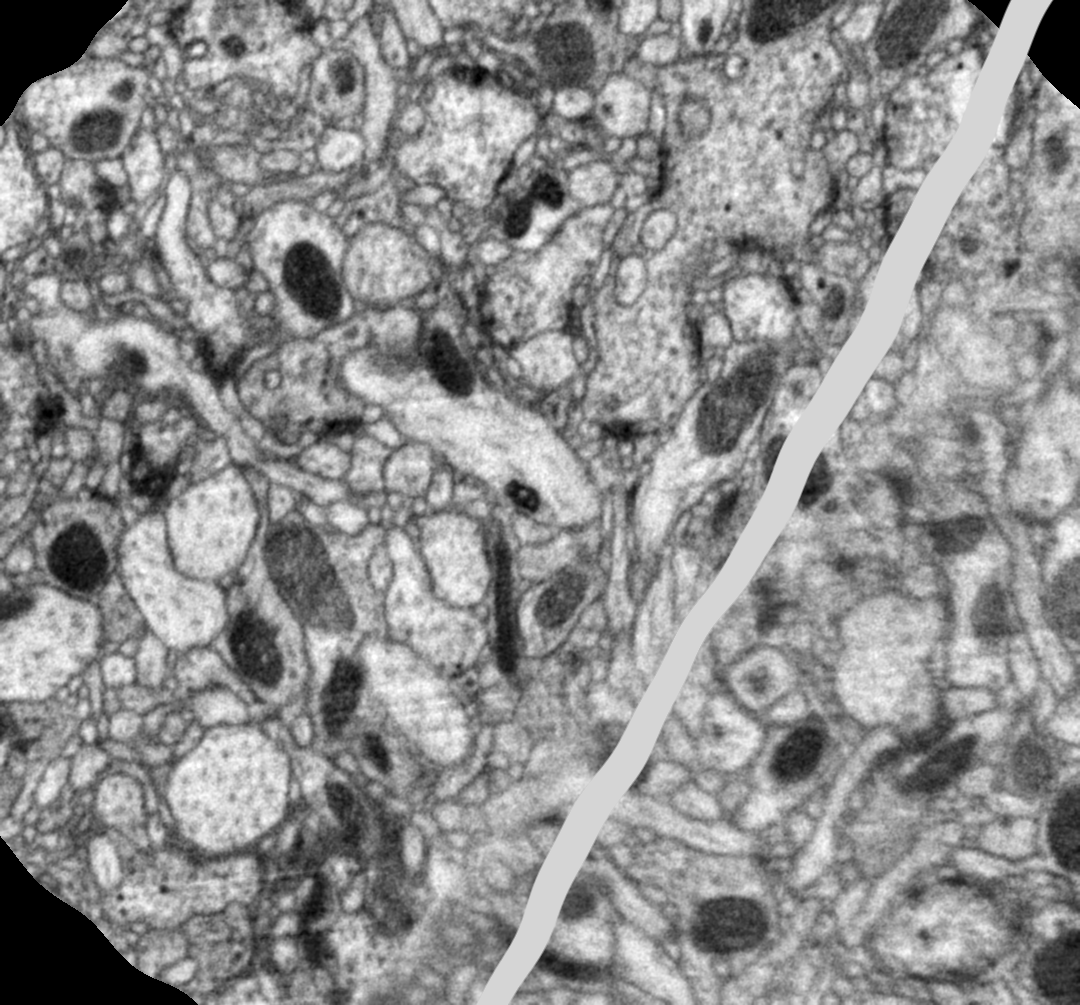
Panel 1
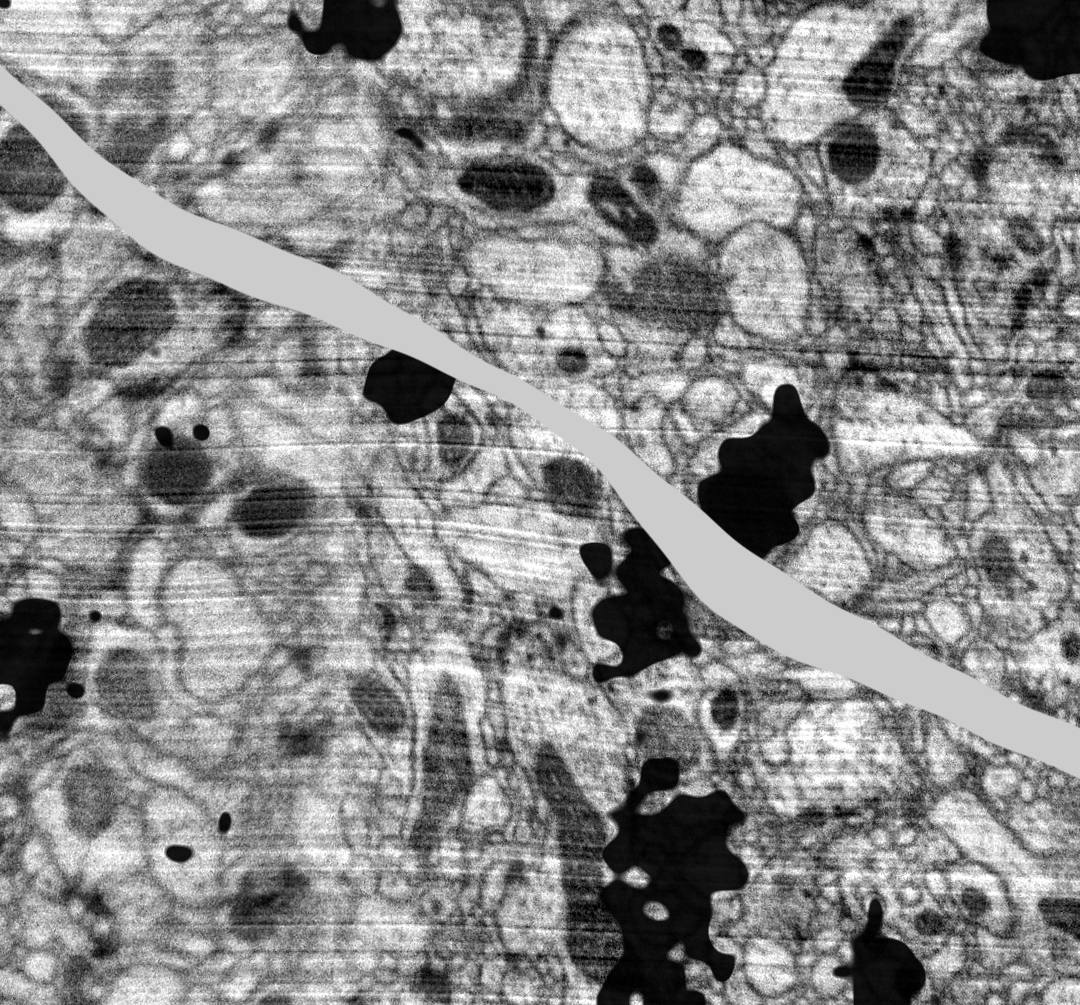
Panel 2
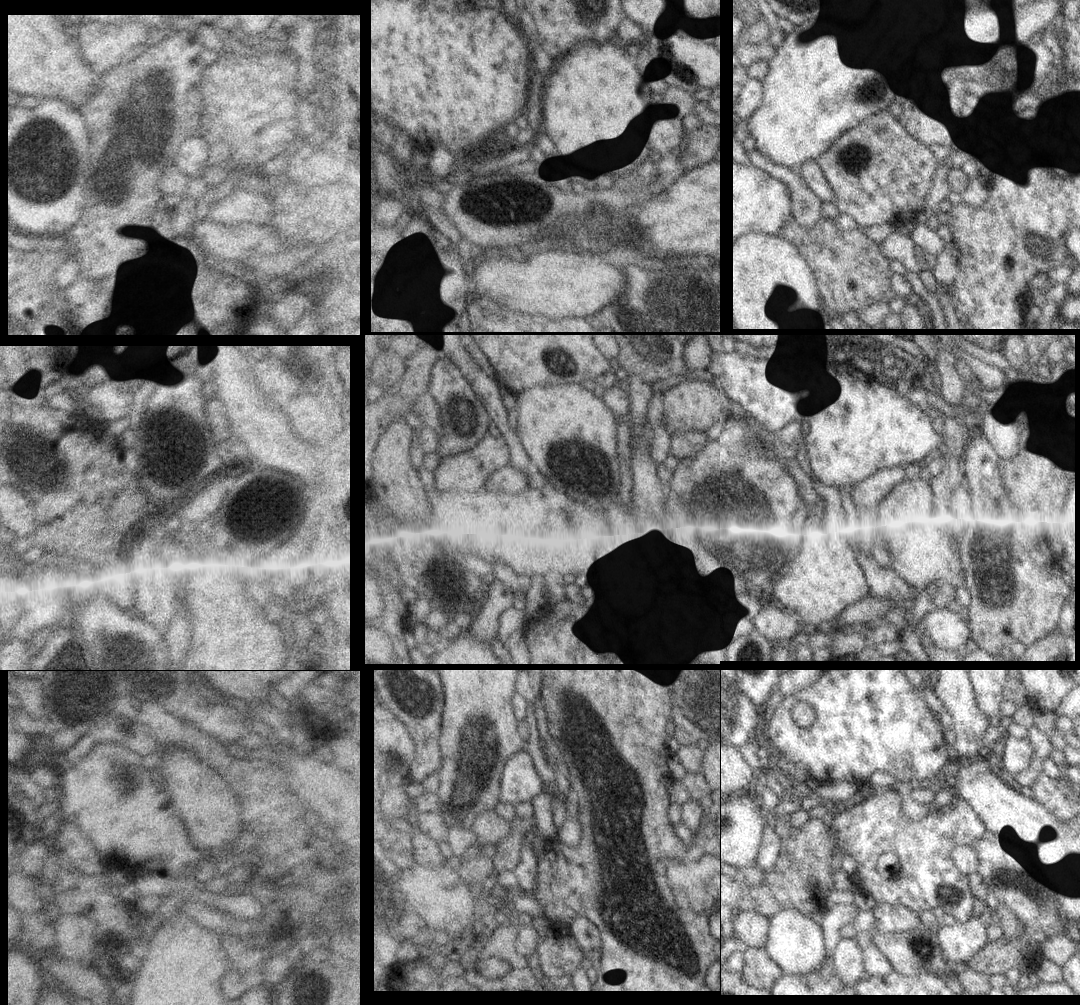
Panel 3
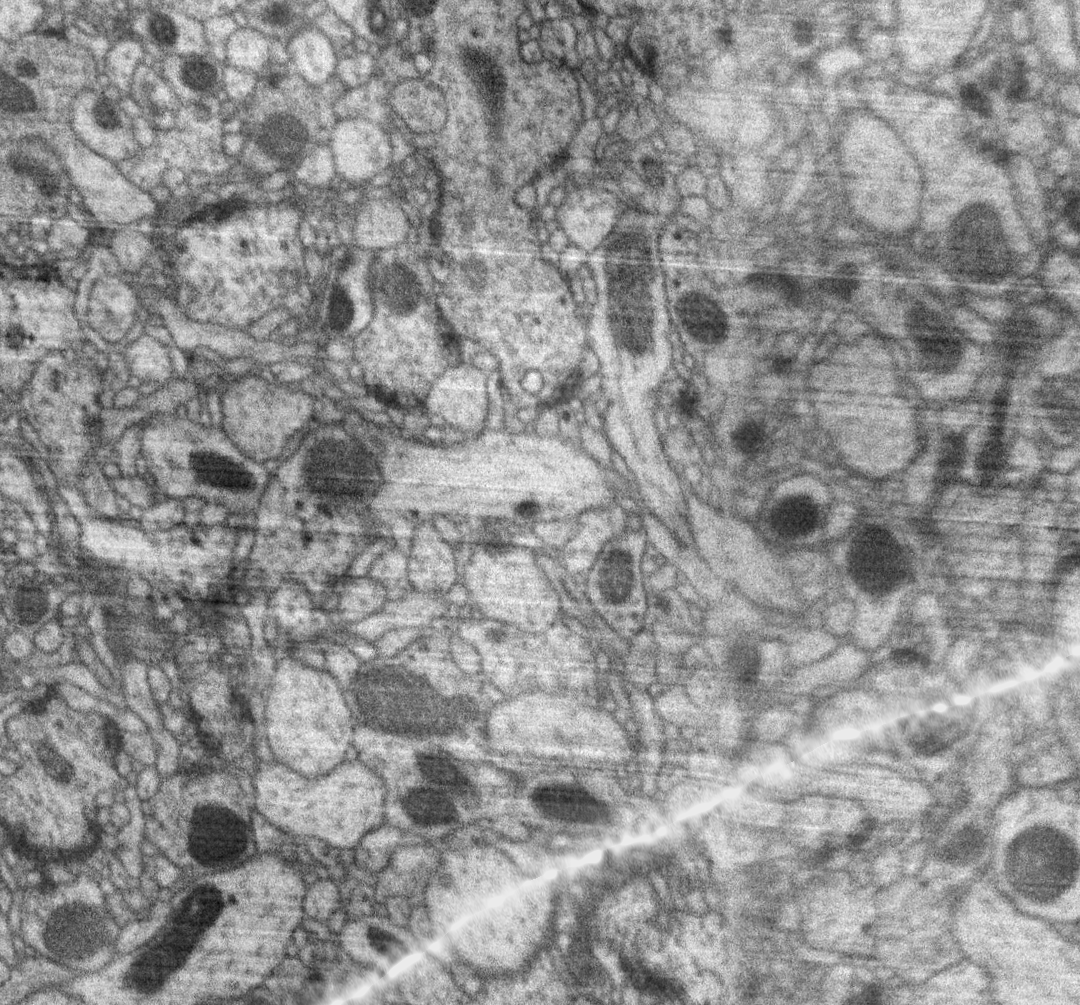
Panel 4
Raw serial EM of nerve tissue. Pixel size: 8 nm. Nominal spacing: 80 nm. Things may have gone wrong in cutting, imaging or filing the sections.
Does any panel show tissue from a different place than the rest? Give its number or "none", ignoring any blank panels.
none

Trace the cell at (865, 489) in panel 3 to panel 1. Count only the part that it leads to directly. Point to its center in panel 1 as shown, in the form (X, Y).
(225, 271)

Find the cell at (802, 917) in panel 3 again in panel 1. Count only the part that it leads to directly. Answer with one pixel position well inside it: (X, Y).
(639, 10)

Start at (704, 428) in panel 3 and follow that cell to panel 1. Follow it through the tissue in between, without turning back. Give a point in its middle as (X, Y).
(323, 457)

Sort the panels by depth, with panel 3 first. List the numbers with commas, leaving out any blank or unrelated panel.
3, 2, 4, 1

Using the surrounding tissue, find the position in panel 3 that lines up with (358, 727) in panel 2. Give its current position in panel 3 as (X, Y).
(381, 708)

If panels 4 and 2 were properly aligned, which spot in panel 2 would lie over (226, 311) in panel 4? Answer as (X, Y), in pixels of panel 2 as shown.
(834, 715)

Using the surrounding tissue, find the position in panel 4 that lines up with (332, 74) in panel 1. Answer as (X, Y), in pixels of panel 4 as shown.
(104, 302)

